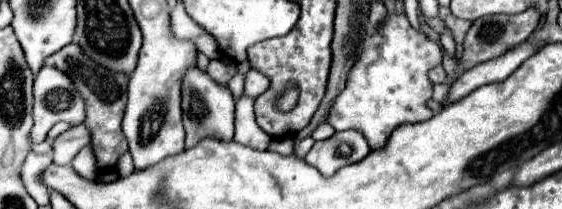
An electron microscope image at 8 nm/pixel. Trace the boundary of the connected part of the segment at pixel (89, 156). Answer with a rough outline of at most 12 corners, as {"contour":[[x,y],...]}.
{"contour":[[88,144],[71,162],[86,180],[98,178],[96,158]]}

